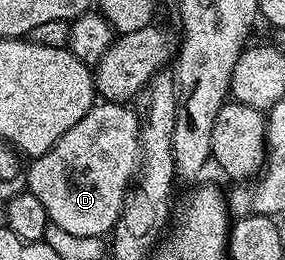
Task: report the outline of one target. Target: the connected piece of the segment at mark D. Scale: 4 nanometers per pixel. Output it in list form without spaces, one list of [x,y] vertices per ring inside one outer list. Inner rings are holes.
[[[95,102],[94,106],[48,153],[37,156],[30,167],[30,172],[25,172],[26,186],[44,205],[44,213],[48,213],[51,224],[67,233],[79,237],[106,237],[113,232],[118,214],[126,203],[126,192],[131,190],[135,182],[142,157],[142,146],[138,140],[140,115],[133,106],[124,103]]]

